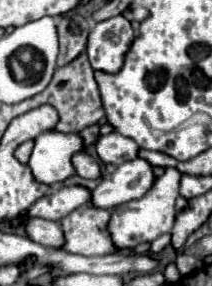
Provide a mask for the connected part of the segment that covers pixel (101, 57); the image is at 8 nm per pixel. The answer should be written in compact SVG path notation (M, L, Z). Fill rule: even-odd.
M113 16L99 22L87 42L87 54L93 70L119 72L123 58L133 44L133 28L125 16Z

